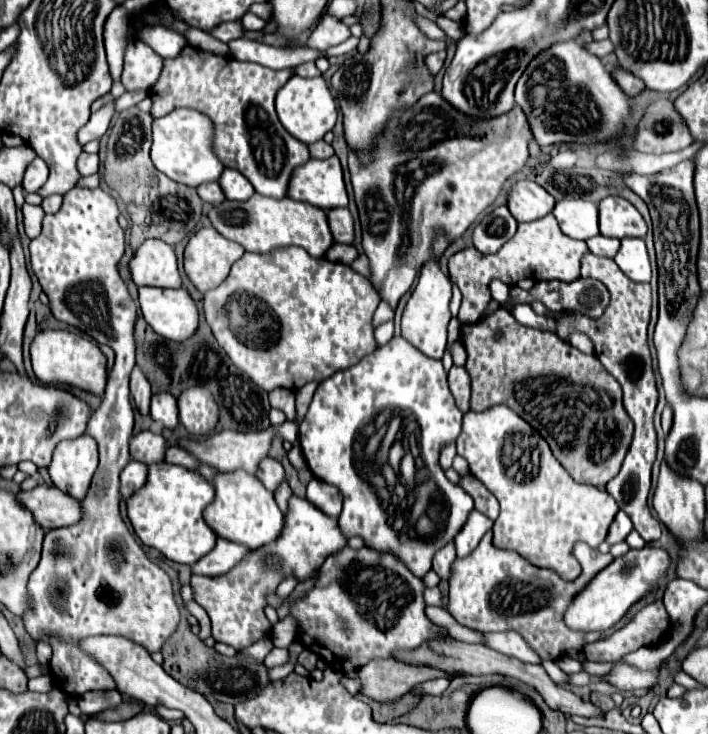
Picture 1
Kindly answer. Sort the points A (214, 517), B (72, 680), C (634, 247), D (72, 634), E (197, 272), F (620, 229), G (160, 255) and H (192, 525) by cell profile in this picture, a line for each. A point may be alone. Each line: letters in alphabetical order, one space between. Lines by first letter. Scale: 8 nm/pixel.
A
B D
C
E
F
G
H

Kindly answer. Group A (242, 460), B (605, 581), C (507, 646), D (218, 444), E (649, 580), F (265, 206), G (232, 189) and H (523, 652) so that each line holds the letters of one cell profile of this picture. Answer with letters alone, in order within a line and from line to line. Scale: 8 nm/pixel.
A D
B E
C H
F
G

